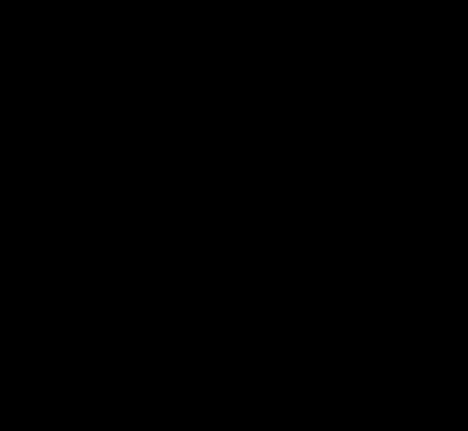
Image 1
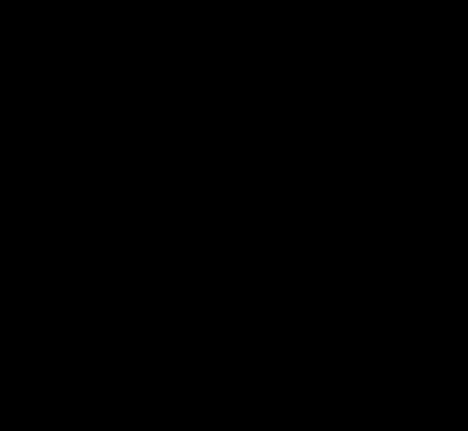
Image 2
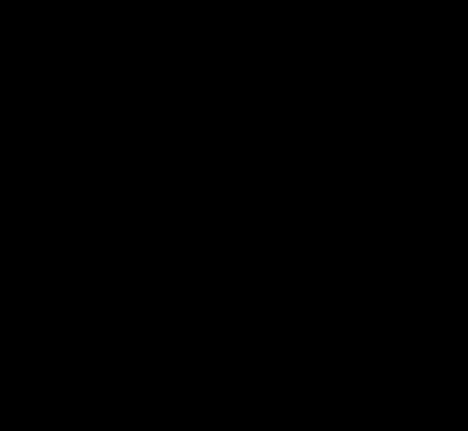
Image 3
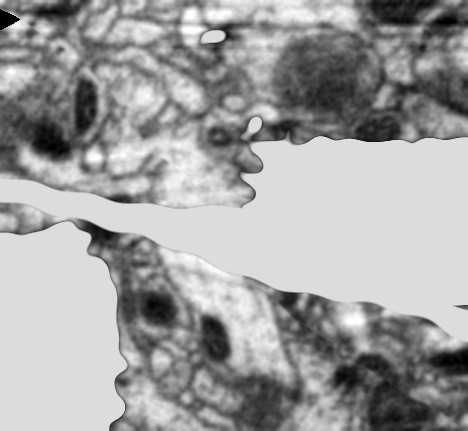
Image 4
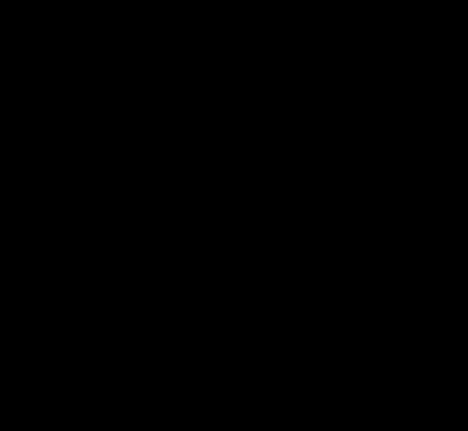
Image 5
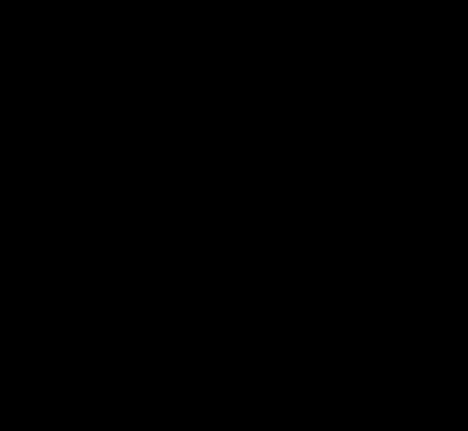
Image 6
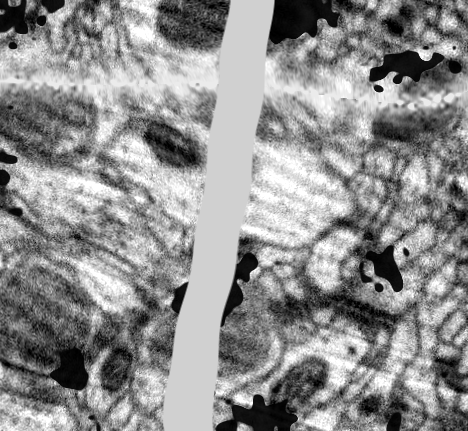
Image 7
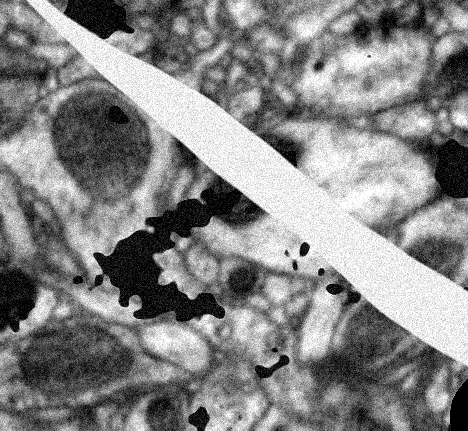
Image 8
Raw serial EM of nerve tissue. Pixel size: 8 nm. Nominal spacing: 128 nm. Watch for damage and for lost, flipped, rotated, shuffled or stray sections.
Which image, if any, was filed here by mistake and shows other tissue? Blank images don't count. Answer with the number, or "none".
none

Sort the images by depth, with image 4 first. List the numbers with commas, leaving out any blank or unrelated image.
4, 7, 8

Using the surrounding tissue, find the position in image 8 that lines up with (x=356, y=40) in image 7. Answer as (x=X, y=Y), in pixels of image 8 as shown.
(x=411, y=8)

